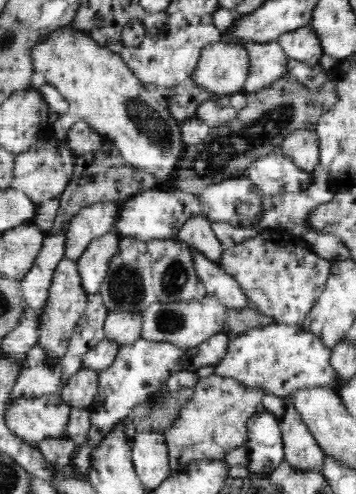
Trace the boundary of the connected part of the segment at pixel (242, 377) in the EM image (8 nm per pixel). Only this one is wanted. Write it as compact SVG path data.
M270 323L264 324L260 326L252 326L252 328L246 328L246 330L242 330L242 332L238 332L235 337L232 338L230 342L230 346L228 348L228 354L226 354L226 358L222 360L222 362L218 363L218 366L214 368L214 375L217 378L222 378L223 380L236 380L237 384L240 384L245 390L260 390L263 393L269 393L278 397L289 397L289 395L296 391L296 388L313 388L313 387L332 387L338 389L335 385L335 374L332 371L329 359L331 356L331 350L326 348L322 343L320 338L314 336L310 332L306 332L301 325L288 325L288 324L278 324L278 323Z

